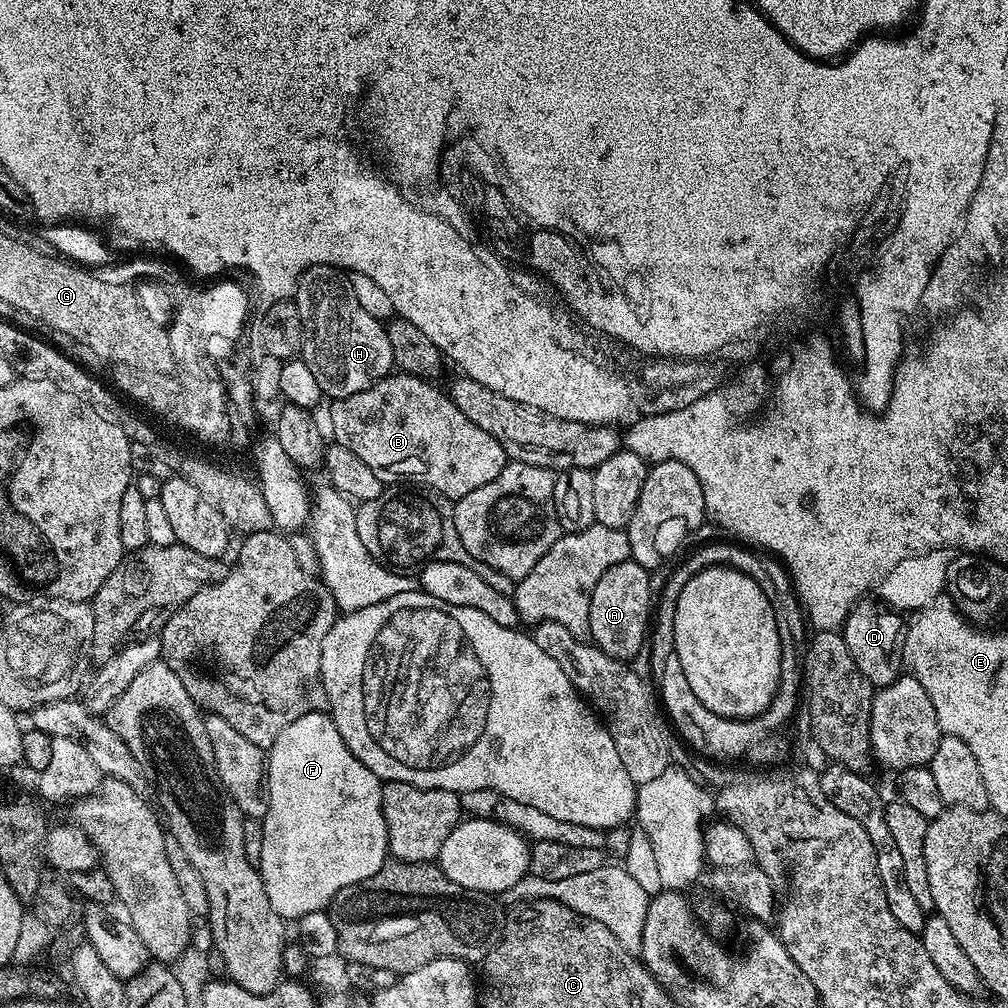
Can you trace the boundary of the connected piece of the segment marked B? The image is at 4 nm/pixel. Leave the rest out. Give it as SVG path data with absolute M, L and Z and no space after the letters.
M397 371L395 374L384 376L377 384L371 384L370 387L358 394L350 394L341 400L332 400L330 404L332 409L328 412L329 425L327 424L331 439L337 444L346 446L346 450L350 450L350 454L358 454L358 458L362 458L362 462L366 462L366 466L370 466L370 470L374 470L374 474L378 474L378 478L384 481L385 485L396 486L403 482L408 486L433 488L435 492L440 492L453 502L460 500L466 494L470 494L470 490L478 490L478 486L486 486L486 482L494 482L494 478L498 478L498 474L502 474L505 464L509 463L509 458L502 450L502 446L498 446L496 439L490 438L490 434L486 434L486 430L474 426L474 422L470 422L470 418L466 418L466 414L462 414L462 410L458 410L458 406L454 406L447 391L440 389L439 392L435 388L436 386L435 383L424 380L421 376L410 376L407 372Z

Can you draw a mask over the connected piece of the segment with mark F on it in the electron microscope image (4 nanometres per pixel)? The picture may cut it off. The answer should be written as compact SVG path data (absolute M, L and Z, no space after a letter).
M327 711L304 712L294 722L290 722L290 726L282 730L282 734L278 734L278 738L266 752L266 779L268 781L268 809L262 821L264 837L262 838L262 858L258 867L262 886L266 886L266 898L270 898L270 906L274 906L274 910L284 921L295 922L302 918L302 914L323 912L338 893L346 890L346 886L354 886L370 878L370 874L378 874L378 870L386 863L386 857L389 855L386 818L382 814L382 782L348 749L342 734L338 734L338 726Z

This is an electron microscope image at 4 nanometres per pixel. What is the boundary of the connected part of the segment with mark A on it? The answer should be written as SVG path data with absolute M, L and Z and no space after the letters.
M631 558L610 566L590 598L590 640L610 658L630 662L650 632L650 609L654 596L650 592L649 571Z

